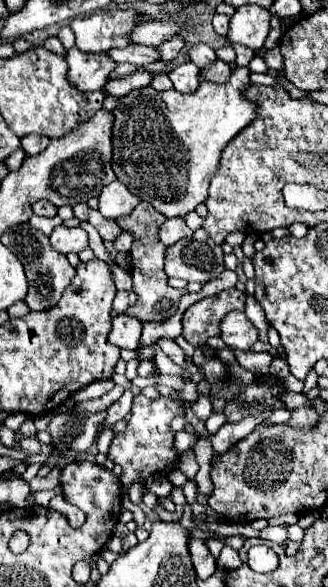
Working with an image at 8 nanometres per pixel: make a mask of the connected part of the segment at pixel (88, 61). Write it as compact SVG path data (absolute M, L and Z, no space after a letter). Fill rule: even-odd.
M77 47L65 53L65 61L69 65L67 79L81 91L101 91L115 69L107 53L81 53Z

